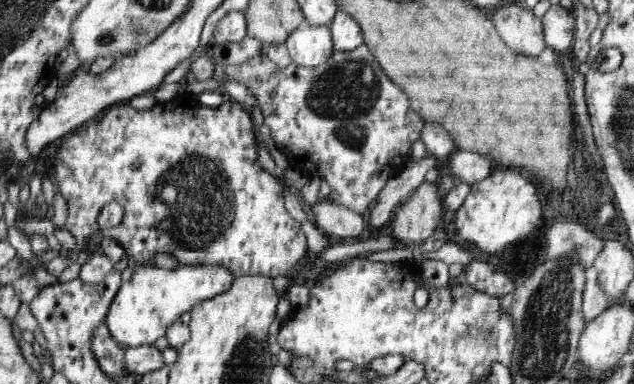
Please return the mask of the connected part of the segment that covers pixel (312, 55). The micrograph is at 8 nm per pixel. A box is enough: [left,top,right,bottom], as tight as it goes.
[285,23,334,66]

